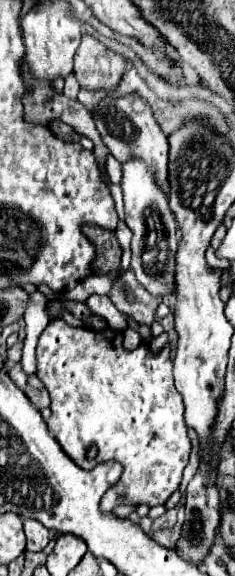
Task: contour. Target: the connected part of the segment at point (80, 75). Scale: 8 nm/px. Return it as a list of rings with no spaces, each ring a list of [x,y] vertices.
[[[88,35],[82,37],[82,43],[74,55],[74,75],[78,85],[86,91],[114,93],[126,67],[128,63],[120,55],[108,51],[102,43]]]

